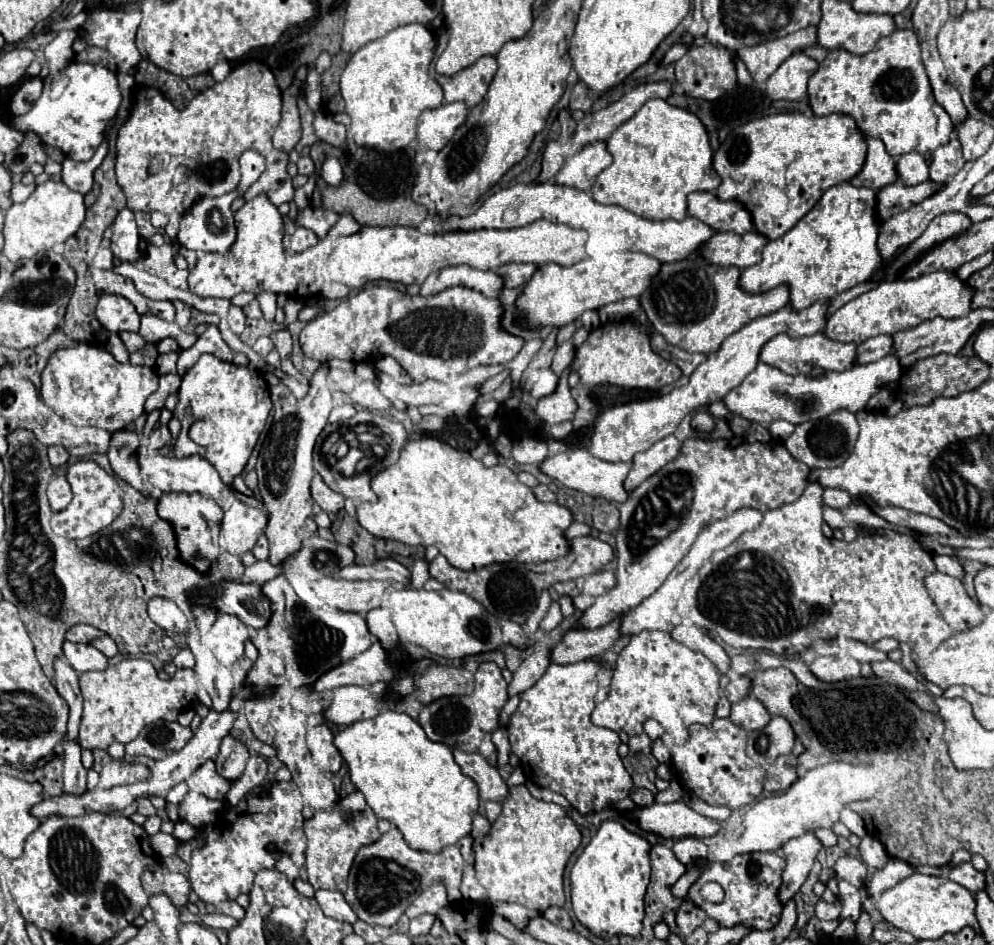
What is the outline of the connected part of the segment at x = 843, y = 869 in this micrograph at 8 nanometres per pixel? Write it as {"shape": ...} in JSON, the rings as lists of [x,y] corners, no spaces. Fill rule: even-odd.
{"shape":[[[842,856],[838,858],[836,866],[834,866],[834,872],[838,878],[862,888],[866,884],[866,876],[868,876],[868,868],[866,864],[860,860],[860,858],[854,858],[854,856]]]}

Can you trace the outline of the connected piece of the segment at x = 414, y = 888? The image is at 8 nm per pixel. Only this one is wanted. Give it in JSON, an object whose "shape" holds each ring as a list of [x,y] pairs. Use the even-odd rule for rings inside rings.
{"shape":[[[390,828],[382,834],[374,844],[362,846],[356,854],[348,876],[348,890],[344,892],[346,902],[352,906],[356,916],[372,926],[388,926],[392,928],[404,910],[410,906],[410,900],[418,896],[424,888],[428,888],[434,880],[442,880],[446,884],[450,902],[462,900],[460,882],[462,882],[464,858],[458,846],[446,846],[438,854],[412,850],[402,838],[398,828]]]}

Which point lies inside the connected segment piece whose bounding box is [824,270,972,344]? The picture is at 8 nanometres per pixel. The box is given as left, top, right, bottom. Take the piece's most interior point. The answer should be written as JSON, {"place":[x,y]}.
{"place":[894,305]}

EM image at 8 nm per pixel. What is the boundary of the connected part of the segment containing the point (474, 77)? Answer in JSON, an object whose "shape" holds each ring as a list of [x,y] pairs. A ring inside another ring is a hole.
{"shape":[[[482,56],[472,66],[452,74],[442,76],[438,72],[432,72],[434,80],[444,88],[446,102],[466,102],[468,106],[476,106],[486,96],[488,84],[498,68],[498,62],[494,56]]]}

